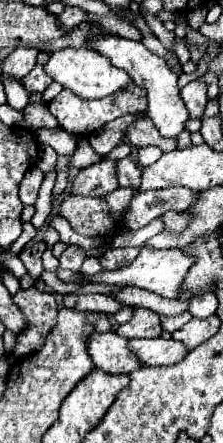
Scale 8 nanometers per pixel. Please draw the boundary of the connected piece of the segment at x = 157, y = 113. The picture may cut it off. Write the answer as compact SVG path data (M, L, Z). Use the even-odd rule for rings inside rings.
M86 35L86 39L90 39L90 47L94 51L98 51L100 55L104 55L106 59L110 59L110 63L118 69L124 69L130 79L134 81L134 85L140 85L142 89L146 89L148 95L148 117L154 121L156 129L160 131L160 135L164 137L178 137L184 131L184 121L188 119L186 113L186 105L178 93L178 75L170 71L168 63L150 53L140 41L130 41L130 39L120 39L116 35Z

